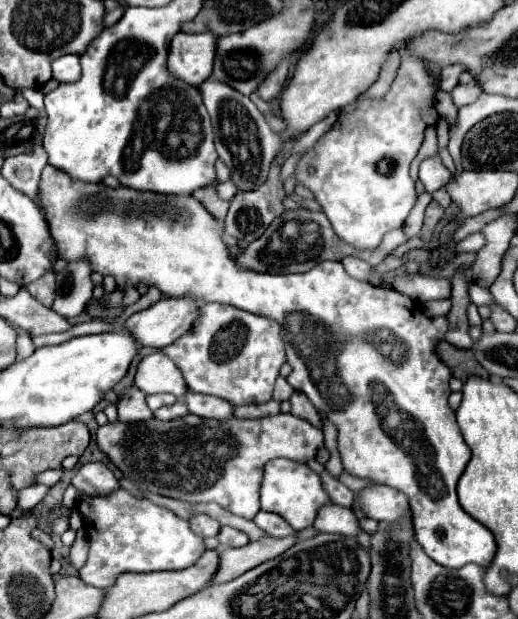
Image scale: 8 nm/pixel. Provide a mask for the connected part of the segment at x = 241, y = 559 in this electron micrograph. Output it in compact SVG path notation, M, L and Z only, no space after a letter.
M265 535L259 541L251 541L249 545L239 547L239 549L221 549L221 567L219 567L217 575L213 577L213 583L233 581L239 575L243 575L245 571L285 553L295 543L297 543L295 535L289 535L283 539Z

